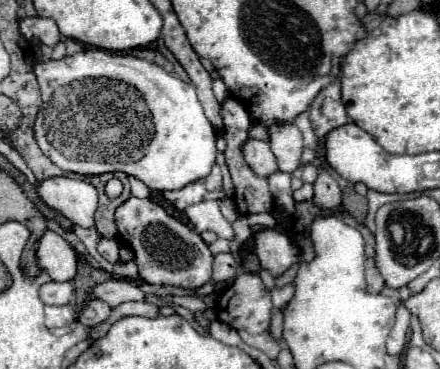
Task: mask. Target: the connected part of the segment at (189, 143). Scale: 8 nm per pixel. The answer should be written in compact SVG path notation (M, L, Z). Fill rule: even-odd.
M88 49L62 59L36 63L34 73L42 93L42 107L34 121L34 137L42 153L60 169L80 175L122 171L156 191L182 189L210 173L216 159L216 131L204 115L192 83L184 83L146 59L106 49Z

